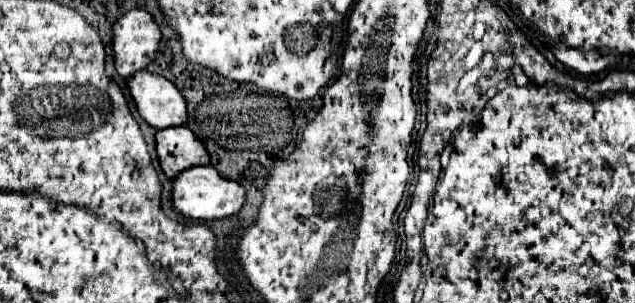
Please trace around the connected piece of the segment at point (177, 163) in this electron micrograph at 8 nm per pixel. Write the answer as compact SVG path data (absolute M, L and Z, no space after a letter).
M170 127L156 133L156 151L160 159L160 167L168 179L178 177L184 169L196 165L208 165L210 157L188 127Z

